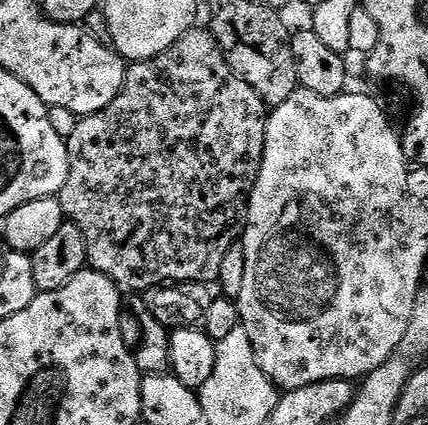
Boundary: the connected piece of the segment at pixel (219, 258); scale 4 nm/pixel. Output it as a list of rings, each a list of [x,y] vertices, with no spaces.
[[[199,29],[188,30],[181,36],[181,40],[174,42],[156,58],[130,63],[119,95],[101,112],[80,117],[77,128],[73,128],[73,136],[65,139],[71,171],[57,195],[63,217],[81,228],[87,245],[90,269],[109,276],[109,280],[113,280],[124,291],[144,292],[174,283],[210,283],[218,279],[221,263],[229,253],[229,248],[233,248],[243,237],[247,221],[247,200],[251,197],[251,189],[261,172],[269,108],[261,100],[261,96],[257,96],[257,92],[253,92],[253,88],[233,72],[210,29]]]

